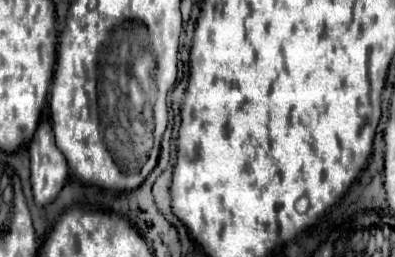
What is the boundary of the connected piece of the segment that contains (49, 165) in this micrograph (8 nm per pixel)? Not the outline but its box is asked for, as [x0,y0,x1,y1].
[29,119,69,205]

